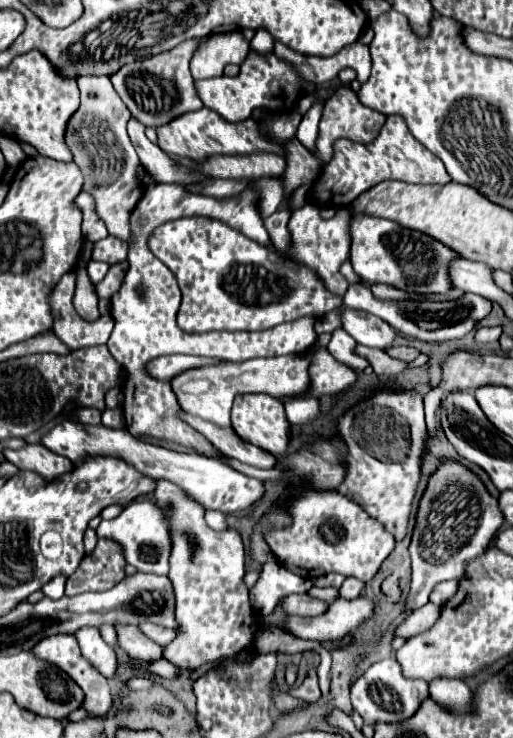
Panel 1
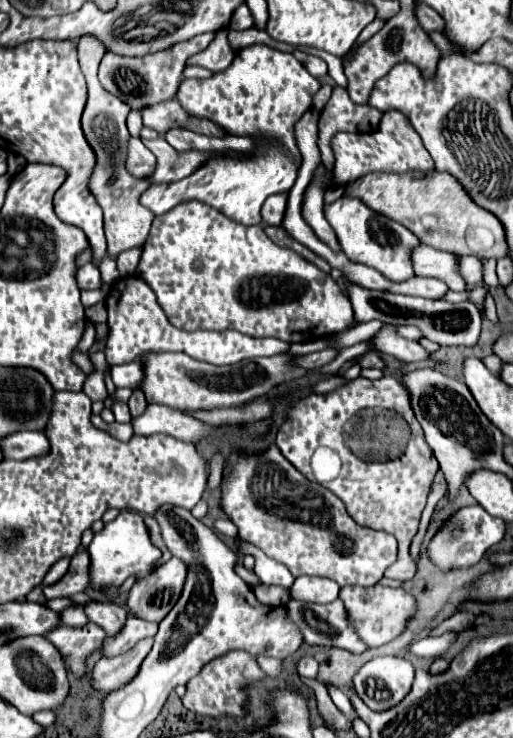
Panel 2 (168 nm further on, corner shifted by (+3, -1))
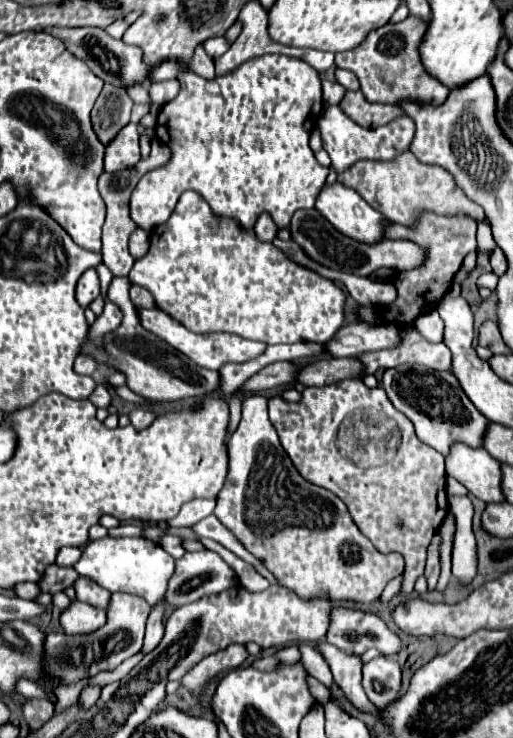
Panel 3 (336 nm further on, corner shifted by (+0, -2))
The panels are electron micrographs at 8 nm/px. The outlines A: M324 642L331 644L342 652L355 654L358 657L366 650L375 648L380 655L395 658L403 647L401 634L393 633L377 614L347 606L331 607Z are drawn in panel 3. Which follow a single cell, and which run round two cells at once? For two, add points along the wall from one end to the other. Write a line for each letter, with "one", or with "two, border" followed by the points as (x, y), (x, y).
A: one

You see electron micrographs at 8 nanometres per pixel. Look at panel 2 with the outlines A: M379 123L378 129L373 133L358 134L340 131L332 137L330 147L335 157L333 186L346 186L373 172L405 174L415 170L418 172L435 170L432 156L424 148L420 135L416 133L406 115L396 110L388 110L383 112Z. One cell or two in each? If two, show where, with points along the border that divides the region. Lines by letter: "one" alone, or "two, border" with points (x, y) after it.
A: one

